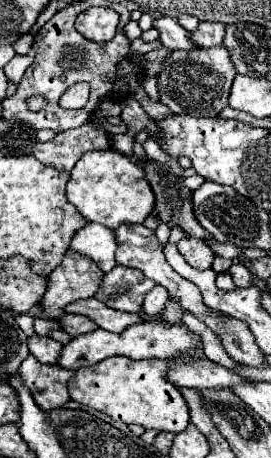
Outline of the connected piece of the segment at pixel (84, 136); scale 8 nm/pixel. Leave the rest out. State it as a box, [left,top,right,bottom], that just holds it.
[33,123,111,171]

